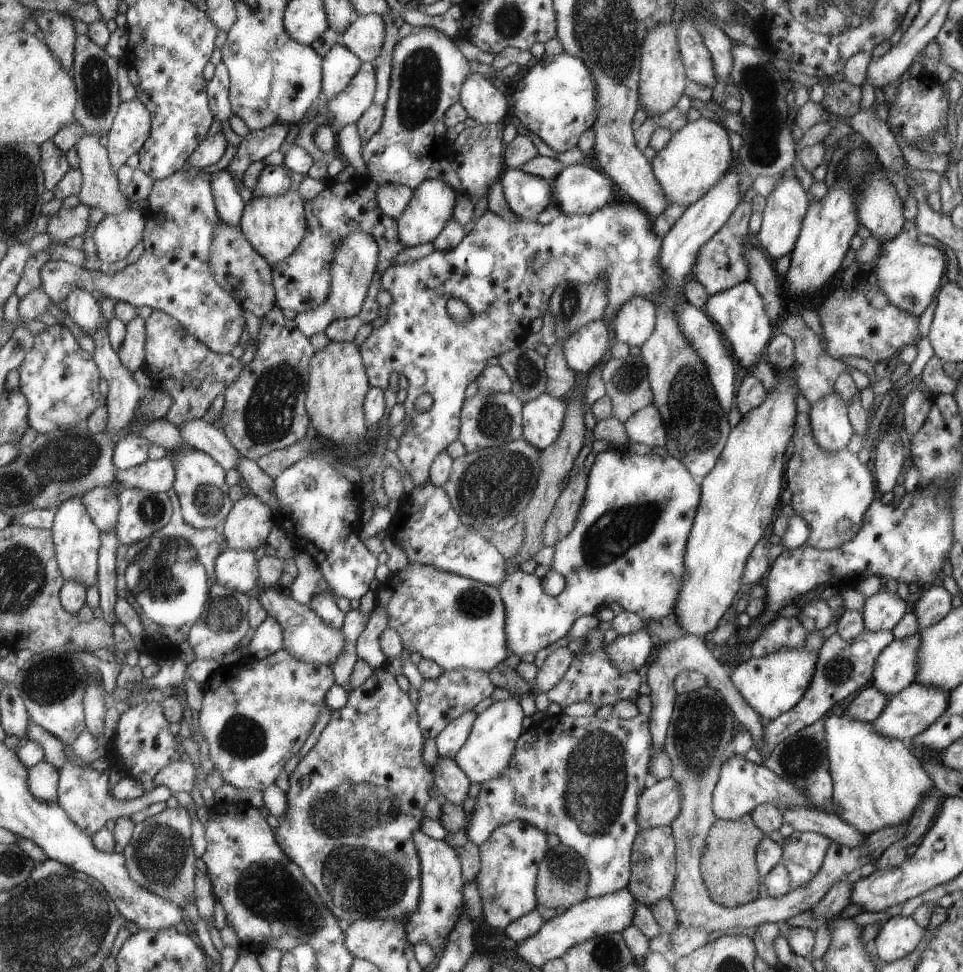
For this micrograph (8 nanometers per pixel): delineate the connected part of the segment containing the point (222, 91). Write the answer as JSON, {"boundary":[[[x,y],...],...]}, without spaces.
{"boundary":[[[223,63],[216,66],[216,73],[209,81],[209,97],[211,98],[211,110],[220,122],[227,122],[234,115],[230,102],[230,90],[232,80],[229,68]]]}

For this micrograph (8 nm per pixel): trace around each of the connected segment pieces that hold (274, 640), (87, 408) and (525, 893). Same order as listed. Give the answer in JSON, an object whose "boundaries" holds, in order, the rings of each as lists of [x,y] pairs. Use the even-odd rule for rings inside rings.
{"boundaries":[[[[267,616],[250,641],[249,657],[265,659],[281,649],[284,649],[283,626],[275,616]]],[[[61,322],[36,334],[33,348],[27,350],[18,372],[19,388],[30,405],[30,427],[38,433],[77,427],[87,422],[97,408],[108,404],[108,398],[99,390],[103,376],[96,365],[95,353],[83,350],[73,332],[69,332]]],[[[523,820],[499,824],[479,849],[481,867],[477,872],[476,888],[482,906],[482,918],[495,930],[503,930],[511,920],[527,915],[538,904],[537,875],[543,856],[550,850],[547,834]]]]}

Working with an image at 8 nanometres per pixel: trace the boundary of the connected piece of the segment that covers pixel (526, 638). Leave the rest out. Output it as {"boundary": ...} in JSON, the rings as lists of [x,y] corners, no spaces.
{"boundary":[[[619,446],[597,454],[588,473],[583,499],[581,500],[581,504],[579,504],[573,527],[567,536],[561,538],[559,542],[555,542],[552,547],[553,562],[551,562],[551,568],[549,570],[559,573],[564,578],[565,586],[563,590],[557,596],[549,596],[543,591],[541,586],[542,578],[537,578],[533,574],[526,574],[520,569],[507,574],[497,587],[499,593],[502,594],[502,600],[506,606],[505,630],[510,654],[515,654],[519,657],[525,653],[536,654],[540,649],[548,647],[565,636],[577,618],[584,615],[595,616],[601,608],[609,606],[611,602],[619,603],[623,611],[637,614],[641,618],[643,629],[647,628],[649,622],[663,620],[663,616],[670,615],[671,612],[674,612],[684,583],[684,573],[686,572],[687,540],[689,539],[690,529],[693,527],[694,516],[698,511],[697,502],[701,502],[701,498],[702,492],[699,492],[699,484],[693,480],[693,474],[681,460],[677,460],[673,456],[665,455],[661,457],[655,456],[655,454],[639,455],[629,452],[629,450],[621,450]]]}

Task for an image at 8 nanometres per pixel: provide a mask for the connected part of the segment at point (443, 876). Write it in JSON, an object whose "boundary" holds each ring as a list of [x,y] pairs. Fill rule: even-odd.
{"boundary":[[[417,830],[414,840],[421,862],[422,896],[415,914],[407,919],[407,938],[413,946],[427,942],[430,951],[438,954],[446,946],[447,936],[461,916],[465,880],[460,873],[460,860],[455,850],[442,839],[431,839]]]}

